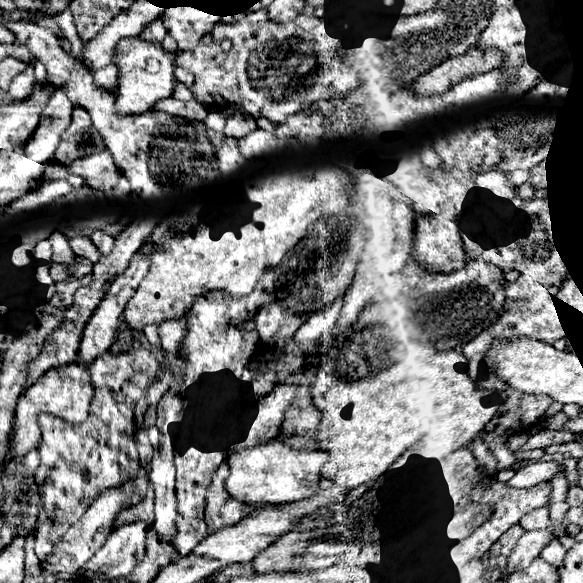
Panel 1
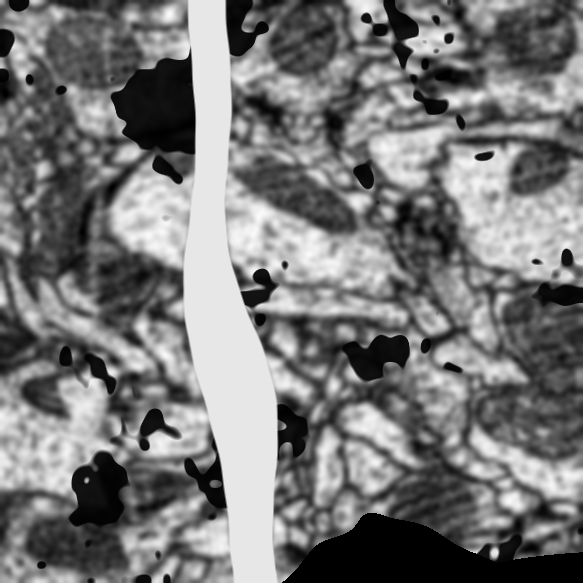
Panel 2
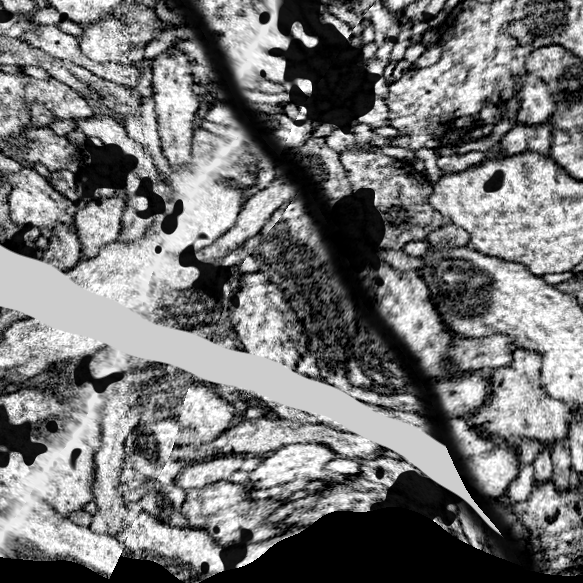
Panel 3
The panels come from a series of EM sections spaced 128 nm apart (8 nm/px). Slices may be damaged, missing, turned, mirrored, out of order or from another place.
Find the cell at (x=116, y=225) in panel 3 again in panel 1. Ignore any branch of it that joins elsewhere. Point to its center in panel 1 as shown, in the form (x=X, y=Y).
(x=438, y=242)

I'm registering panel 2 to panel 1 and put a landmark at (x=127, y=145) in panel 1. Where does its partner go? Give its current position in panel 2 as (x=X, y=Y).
(x=355, y=13)

